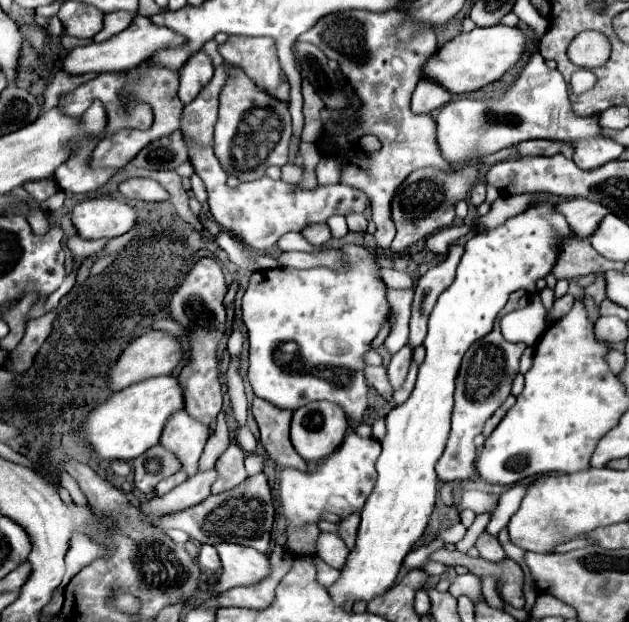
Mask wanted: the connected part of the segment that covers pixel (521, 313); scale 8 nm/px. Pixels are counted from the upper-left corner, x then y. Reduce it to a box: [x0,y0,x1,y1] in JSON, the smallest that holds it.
[500,293,546,345]

